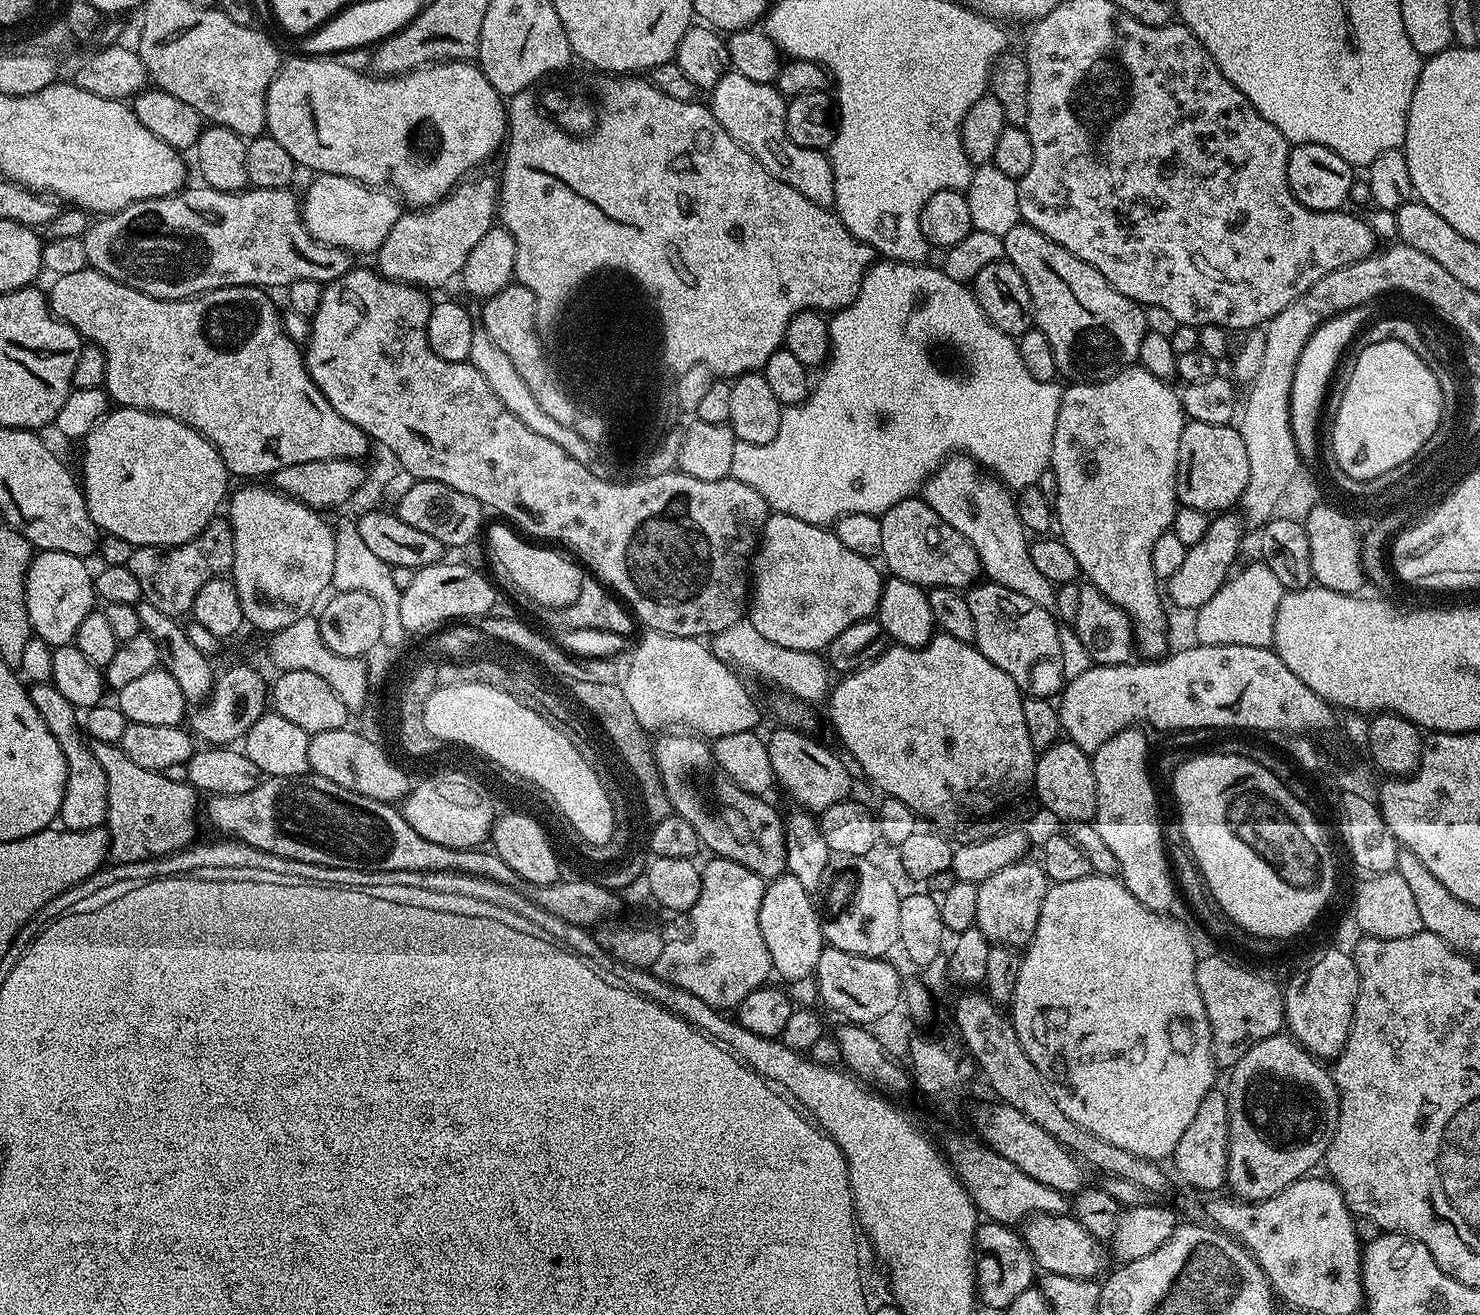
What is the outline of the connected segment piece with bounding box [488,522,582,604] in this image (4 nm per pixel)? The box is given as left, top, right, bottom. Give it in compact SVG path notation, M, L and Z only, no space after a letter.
M504 522L499 523L488 532L488 548L496 559L495 567L508 568L508 572L516 576L516 584L520 584L520 588L528 588L528 592L532 592L536 600L544 600L544 604L568 604L568 600L576 596L576 588L580 584L581 565L576 565L575 559L567 560L563 556L565 555L563 551L552 546L541 546L539 543L529 542L515 527Z

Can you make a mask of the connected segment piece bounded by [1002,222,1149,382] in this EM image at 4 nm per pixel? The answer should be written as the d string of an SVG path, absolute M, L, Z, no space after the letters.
M1019 222L1002 239L1008 263L1016 267L1018 274L1022 274L1022 282L1026 282L1026 290L1030 290L1033 325L1046 334L1050 350L1054 350L1056 371L1061 377L1065 376L1065 381L1104 380L1115 372L1133 367L1139 361L1142 338L1149 332L1144 317L1145 309L1141 305L1118 294L1118 290L1110 286L1110 282L1097 268L1070 254L1070 250L1058 246L1058 242L1034 230L1034 226Z

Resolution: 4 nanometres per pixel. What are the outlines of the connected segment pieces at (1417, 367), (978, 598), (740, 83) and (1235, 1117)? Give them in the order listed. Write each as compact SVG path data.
M1400 341L1377 342L1372 346L1366 346L1361 352L1356 353L1356 361L1352 367L1352 373L1348 376L1346 386L1338 396L1331 430L1334 464L1337 469L1340 467L1345 472L1344 476L1347 479L1359 480L1363 476L1369 476L1369 474L1376 473L1384 468L1392 468L1392 463L1400 460L1400 452L1416 451L1416 436L1424 436L1424 428L1432 428L1432 380L1434 377L1430 366L1418 358L1414 351L1410 350L1408 346L1404 346Z
M991 582L969 587L966 595L974 618L974 643L978 651L986 654L998 670L1006 670L1024 696L1055 697L1066 683L1057 617L1038 606L1038 602L1018 594L1018 590L1006 590L1006 586Z
M727 71L711 89L710 107L714 118L740 145L750 153L774 178L794 186L798 194L810 198L810 202L831 209L834 205L834 176L827 155L818 148L803 148L790 142L786 134L787 103L780 91L768 82L742 78L742 74Z
M1290 1034L1271 1036L1246 1050L1246 1054L1230 1070L1232 1081L1226 1085L1228 1094L1228 1179L1227 1187L1232 1187L1231 1195L1241 1200L1265 1200L1274 1194L1278 1194L1286 1186L1290 1186L1295 1180L1302 1180L1313 1171L1316 1163L1323 1161L1328 1154L1328 1147L1336 1133L1338 1126L1338 1114L1340 1113L1340 1095L1336 1089L1336 1077L1331 1071L1324 1068L1317 1057L1304 1049Z

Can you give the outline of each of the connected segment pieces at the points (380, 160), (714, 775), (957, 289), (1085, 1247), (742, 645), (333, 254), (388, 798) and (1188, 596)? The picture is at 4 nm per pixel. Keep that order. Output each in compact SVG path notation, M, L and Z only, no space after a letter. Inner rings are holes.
M300 54L297 60L285 59L276 76L270 82L266 94L266 132L273 136L294 158L294 162L301 169L309 168L312 174L338 174L342 178L357 180L368 184L372 188L391 190L405 205L413 209L427 208L430 204L436 204L443 196L448 195L461 180L469 174L475 173L479 164L484 164L496 151L501 151L508 135L508 114L506 111L505 97L501 96L494 86L486 78L479 63L466 60L445 60L435 64L429 64L422 68L416 68L413 72L403 72L401 76L377 76L367 74L363 76L356 68L343 64L340 58L325 58L311 54Z
M672 730L657 736L660 737L655 737L652 756L656 759L656 769L660 772L660 781L666 790L666 798L672 804L673 813L690 822L690 826L694 826L694 834L698 834L701 845L705 849L709 848L717 857L746 866L766 882L785 875L788 855L781 813L776 813L764 801L763 795L742 790L725 772L720 771L713 745L707 739L688 730Z
M887 258L879 262L873 263L864 273L854 303L839 312L831 313L828 320L826 363L819 369L820 377L817 380L815 377L808 397L799 404L784 408L782 426L778 426L778 438L774 438L774 442L766 442L766 446L738 442L734 446L731 479L746 482L746 486L754 486L754 490L762 494L772 512L790 514L794 518L802 518L802 522L807 524L821 526L835 525L836 521L846 514L883 516L886 510L890 510L890 506L915 497L923 489L924 481L953 454L970 457L1009 489L1033 487L1039 476L1048 470L1052 463L1052 443L1054 426L1058 422L1061 385L1056 382L1038 382L1038 378L1030 378L1030 373L1022 363L1022 354L1018 354L1017 341L989 322L982 306L978 306L975 291L968 284L954 282L954 278L944 273L943 267L927 268L929 265L924 262L903 264L901 260ZM882 410L888 410L894 416L894 420L890 418L888 428L880 428L880 422L874 420Z
M1038 1214L1030 1216L1022 1224L1022 1235L1026 1246L1030 1250L1030 1254L1036 1262L1037 1269L1044 1274L1062 1274L1066 1278L1078 1278L1079 1280L1090 1280L1099 1277L1099 1272L1105 1271L1104 1268L1104 1252L1106 1256L1106 1248L1101 1241L1096 1240L1090 1234L1090 1230L1086 1230L1084 1226L1079 1224L1075 1215L1061 1214L1059 1216L1051 1216L1050 1214Z
M745 618L734 622L734 626L726 626L726 630L711 637L710 647L723 664L737 673L745 677L753 676L764 684L773 684L774 687L781 688L781 693L794 700L802 700L809 706L815 705L815 700L823 701L830 691L830 669L820 652L790 650L778 646L767 638L762 638L751 619Z
M188 186L179 192L175 192L172 196L139 200L130 206L126 206L120 212L113 212L103 218L93 219L96 221L85 232L82 232L84 253L88 259L88 267L114 278L114 282L122 282L142 294L150 294L159 300L186 300L190 296L198 296L202 292L212 292L216 288L229 288L230 286L242 286L243 284L265 290L273 290L272 288L284 290L287 289L289 284L302 282L303 280L313 280L319 284L326 285L331 280L342 278L342 274L346 274L354 267L353 257L345 252L343 248L335 248L329 244L318 242L312 237L310 230L306 230L301 201L298 196L292 193L292 190L288 188L266 190L265 188L249 186L243 192L223 192L207 186L199 187L191 188L191 186Z
M346 727L309 735L311 771L322 778L330 778L330 782L338 782L338 786L346 786L346 790L366 794L366 798L374 798L383 804L395 805L403 801L412 789L413 777L408 777L370 737L352 731L351 727Z
M1229 510L1213 515L1208 521L1206 534L1188 548L1180 569L1166 581L1167 599L1169 596L1178 607L1195 610L1206 606L1206 602L1210 602L1210 598L1214 598L1214 594L1218 594L1220 587L1228 580L1233 571L1232 563L1238 560L1240 540L1246 533L1243 519L1234 513Z

